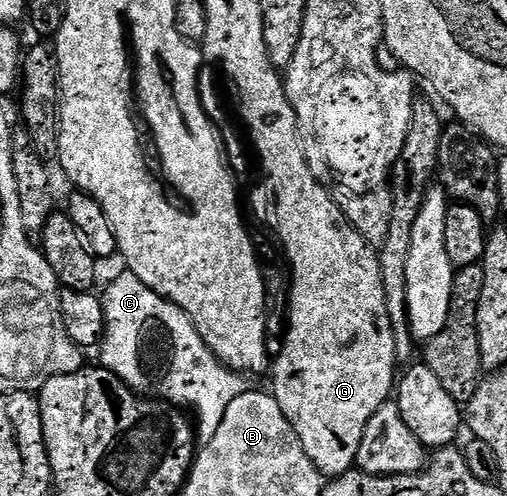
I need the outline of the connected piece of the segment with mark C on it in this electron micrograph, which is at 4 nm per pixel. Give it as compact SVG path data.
M127 269L121 270L121 273L109 283L105 293L102 293L101 300L106 319L105 336L100 342L101 366L110 370L126 385L136 389L139 383L143 384L146 379L146 369L143 369L140 357L142 333L150 319L164 327L168 323L168 317L172 317L172 309L180 308L150 290L138 275Z

